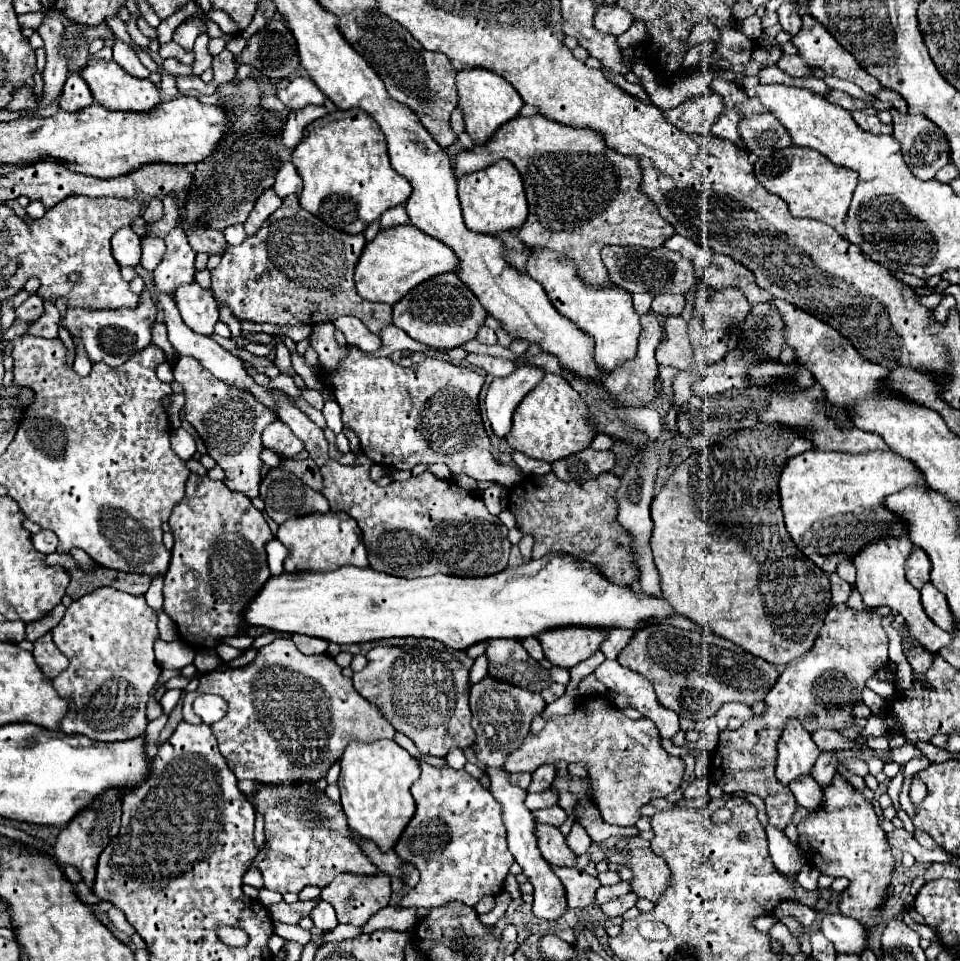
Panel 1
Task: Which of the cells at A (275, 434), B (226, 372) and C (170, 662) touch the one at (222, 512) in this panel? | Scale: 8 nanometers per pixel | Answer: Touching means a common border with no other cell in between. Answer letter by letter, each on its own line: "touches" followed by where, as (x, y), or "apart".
A: apart
B: apart
C: touches (187, 644)

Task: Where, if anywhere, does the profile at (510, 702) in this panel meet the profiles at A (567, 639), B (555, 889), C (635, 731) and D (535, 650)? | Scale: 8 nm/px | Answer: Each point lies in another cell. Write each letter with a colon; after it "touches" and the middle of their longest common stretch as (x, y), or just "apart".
A: apart
B: touches (493, 766)
C: touches (513, 750)
D: apart

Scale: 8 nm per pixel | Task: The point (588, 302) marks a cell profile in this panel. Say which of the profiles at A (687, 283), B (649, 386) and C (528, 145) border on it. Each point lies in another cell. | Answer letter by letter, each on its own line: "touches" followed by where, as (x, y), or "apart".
A: touches (623, 288)
B: touches (636, 349)
C: touches (574, 265)

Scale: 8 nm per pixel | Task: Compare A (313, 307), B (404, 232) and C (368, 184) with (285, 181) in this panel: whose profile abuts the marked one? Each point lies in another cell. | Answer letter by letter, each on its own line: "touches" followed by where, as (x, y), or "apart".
A: touches (291, 194)
B: apart
C: touches (299, 175)

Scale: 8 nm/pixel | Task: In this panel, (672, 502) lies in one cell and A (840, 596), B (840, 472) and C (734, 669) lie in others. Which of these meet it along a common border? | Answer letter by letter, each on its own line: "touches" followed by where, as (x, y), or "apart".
A: touches (830, 589)
B: touches (783, 515)
C: touches (742, 648)

